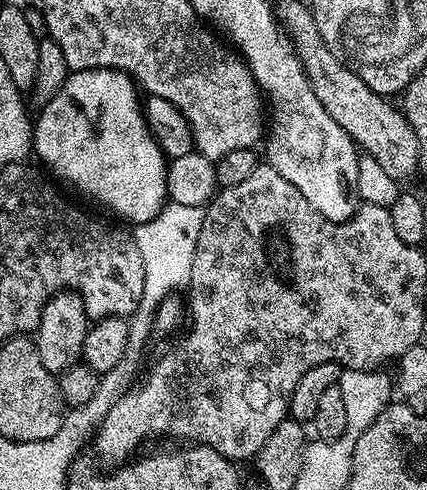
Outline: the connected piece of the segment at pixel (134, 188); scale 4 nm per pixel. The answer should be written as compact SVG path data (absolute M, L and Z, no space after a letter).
M93 68L92 70L80 70L79 72L71 72L67 76L64 86L60 86L60 90L56 90L56 94L46 104L41 105L42 112L32 124L32 152L36 157L39 156L60 179L66 184L71 184L76 191L82 196L87 196L90 200L95 200L102 208L107 208L114 216L119 216L122 221L130 226L137 226L148 222L152 218L156 218L156 214L160 214L162 209L168 203L166 194L166 170L168 167L167 157L163 156L162 149L159 148L157 142L154 141L154 135L151 134L150 128L146 125L146 117L144 115L144 104L140 99L139 89L133 80L126 75L125 72L118 72L115 68Z

